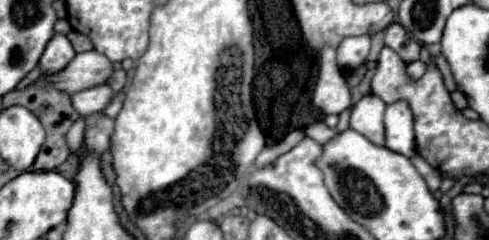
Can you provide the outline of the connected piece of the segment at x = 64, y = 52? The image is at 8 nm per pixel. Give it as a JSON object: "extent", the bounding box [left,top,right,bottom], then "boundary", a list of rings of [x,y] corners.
{"extent":[39,34,77,74],"boundary":[[[55,34],[53,40],[47,44],[39,66],[41,66],[41,70],[45,74],[55,74],[55,72],[61,72],[75,58],[75,54],[77,52],[73,50],[73,46],[67,40],[67,36]]]}

